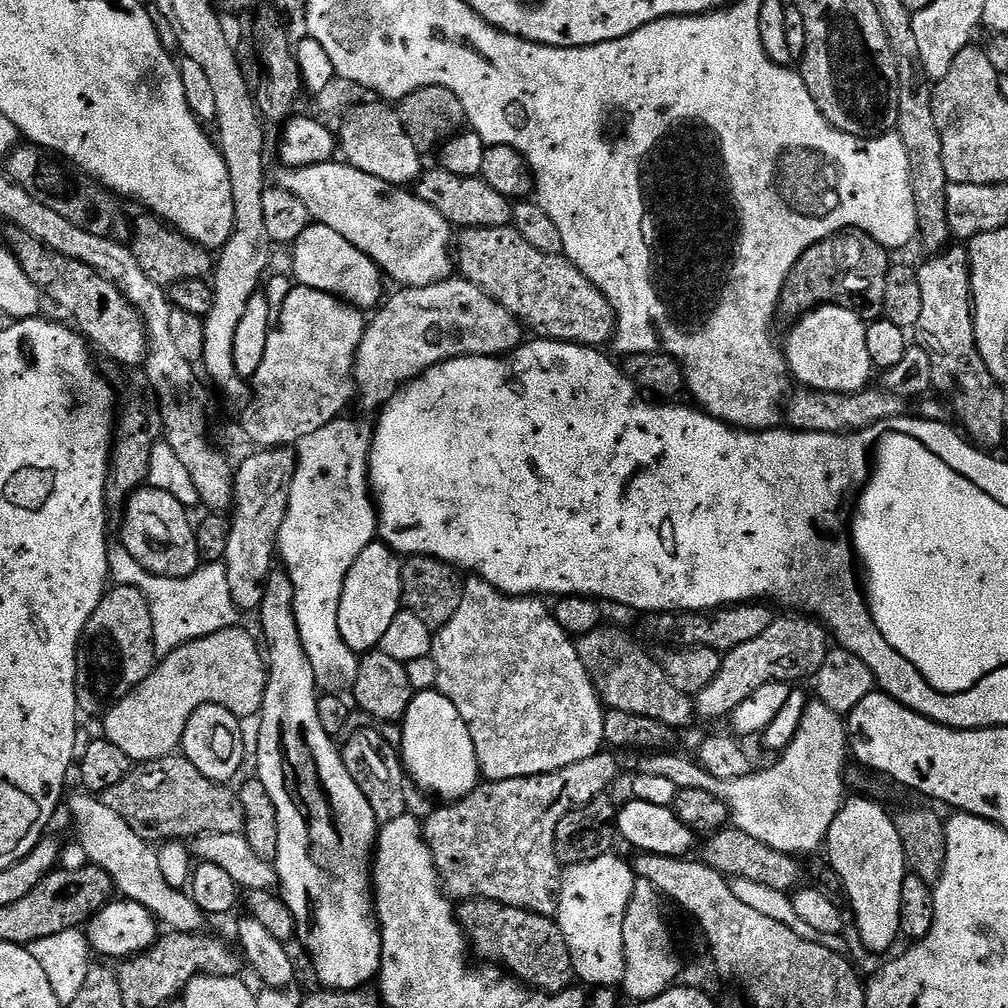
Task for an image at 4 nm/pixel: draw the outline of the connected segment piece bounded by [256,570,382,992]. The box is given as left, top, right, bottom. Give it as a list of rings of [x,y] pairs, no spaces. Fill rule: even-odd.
[[[274,570],[268,576],[268,581],[262,594],[262,602],[258,609],[260,616],[260,628],[264,631],[262,644],[266,649],[266,667],[268,670],[268,681],[266,682],[266,694],[260,707],[258,723],[260,723],[260,733],[256,736],[256,768],[258,779],[262,786],[266,786],[266,791],[270,798],[274,798],[274,810],[278,810],[278,854],[274,861],[276,869],[276,879],[278,881],[279,895],[283,896],[290,914],[294,916],[296,923],[296,940],[298,944],[308,951],[308,956],[312,959],[312,964],[316,967],[316,976],[321,980],[323,987],[337,992],[354,992],[363,989],[365,986],[377,979],[380,971],[380,959],[382,958],[382,938],[380,937],[380,922],[376,915],[374,903],[374,849],[378,839],[378,825],[374,818],[374,810],[370,810],[370,802],[366,802],[366,794],[358,790],[358,782],[350,778],[350,774],[344,765],[344,758],[337,741],[322,730],[318,722],[318,685],[314,666],[310,666],[310,658],[306,658],[306,646],[302,646],[302,634],[298,634],[298,618],[294,614],[294,582],[290,582],[287,572]]]

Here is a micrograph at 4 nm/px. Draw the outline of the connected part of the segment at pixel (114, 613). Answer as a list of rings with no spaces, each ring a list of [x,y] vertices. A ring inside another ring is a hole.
[[[116,584],[109,587],[104,597],[98,602],[94,614],[80,635],[80,645],[76,648],[76,707],[88,716],[103,717],[114,705],[126,698],[147,676],[152,673],[158,663],[156,647],[154,646],[154,622],[148,600],[130,586]]]

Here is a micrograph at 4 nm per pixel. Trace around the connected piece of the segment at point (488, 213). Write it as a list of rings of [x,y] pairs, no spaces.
[[[433,166],[432,169],[425,171],[414,185],[415,195],[422,198],[442,218],[446,218],[449,224],[457,229],[466,228],[506,228],[512,222],[513,201],[507,200],[498,190],[494,190],[485,180],[479,176],[459,176],[450,174],[444,168]]]

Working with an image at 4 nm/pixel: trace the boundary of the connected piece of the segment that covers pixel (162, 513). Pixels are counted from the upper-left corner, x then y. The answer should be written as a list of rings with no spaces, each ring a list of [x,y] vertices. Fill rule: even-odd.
[[[151,486],[142,487],[128,497],[128,505],[124,508],[124,527],[118,532],[119,543],[123,544],[126,550],[130,550],[130,554],[134,554],[136,561],[147,572],[166,578],[186,578],[194,574],[202,564],[196,545],[196,530],[193,521],[188,521],[188,516],[189,509],[185,508],[182,502],[178,502],[178,498],[166,494],[166,490],[158,490]]]

